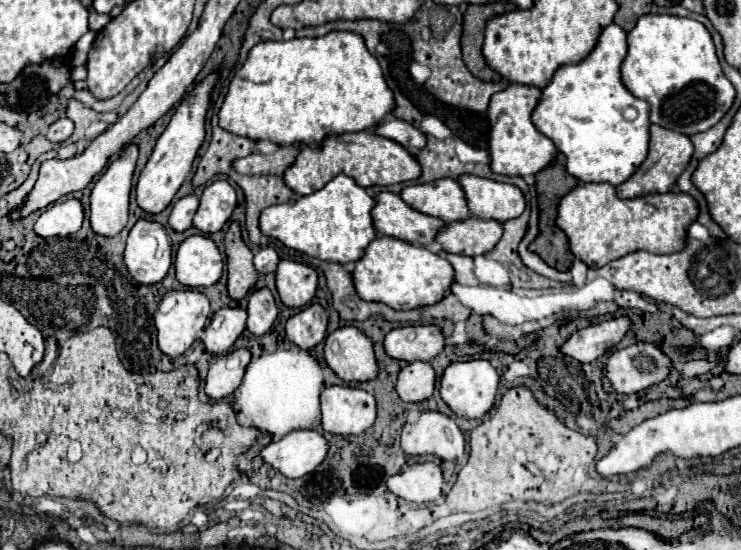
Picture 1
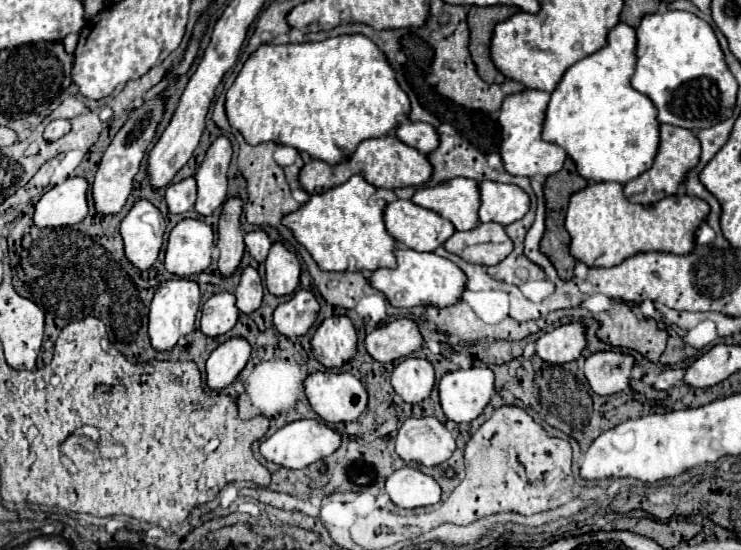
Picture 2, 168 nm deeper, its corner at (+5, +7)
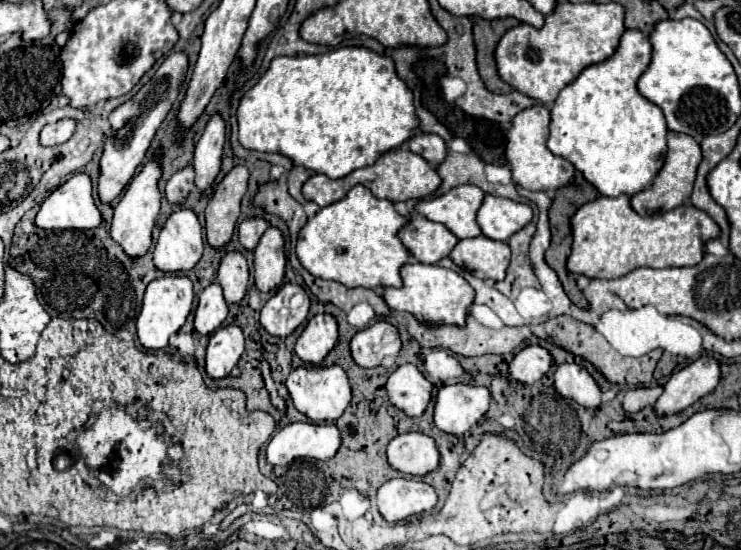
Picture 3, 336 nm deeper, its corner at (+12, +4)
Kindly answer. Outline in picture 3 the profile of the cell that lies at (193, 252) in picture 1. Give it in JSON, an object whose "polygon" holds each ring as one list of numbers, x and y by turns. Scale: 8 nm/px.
{"polygon":[[190,209,174,211,160,231,154,265,164,273,190,271,202,257,204,237,198,217]]}

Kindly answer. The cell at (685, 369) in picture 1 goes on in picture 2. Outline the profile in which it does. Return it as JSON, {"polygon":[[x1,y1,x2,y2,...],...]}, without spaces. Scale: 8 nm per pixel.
{"polygon":[[667,368,659,374,659,378,653,382,653,388,655,390,669,390,673,388,677,382,681,382,685,370,683,368]]}

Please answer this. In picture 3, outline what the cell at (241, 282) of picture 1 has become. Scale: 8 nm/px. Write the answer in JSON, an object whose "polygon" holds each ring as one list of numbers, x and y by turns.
{"polygon":[[238,165,214,187,214,193,206,207,206,239,210,247,222,249,230,243,240,215,240,199,246,193,246,185,248,169]]}

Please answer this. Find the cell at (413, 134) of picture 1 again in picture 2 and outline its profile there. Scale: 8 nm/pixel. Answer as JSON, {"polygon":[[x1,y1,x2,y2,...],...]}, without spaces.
{"polygon":[[403,120,399,128,395,130,395,136,405,142,407,146,417,148,423,154,431,154,439,146,439,134,435,126,425,124,425,122,411,122]]}

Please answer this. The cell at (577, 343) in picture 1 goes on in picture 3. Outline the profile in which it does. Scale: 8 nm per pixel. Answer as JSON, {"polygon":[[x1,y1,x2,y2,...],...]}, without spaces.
{"polygon":[[528,345,510,361,510,377,518,383,534,383,552,367,552,355,542,345]]}

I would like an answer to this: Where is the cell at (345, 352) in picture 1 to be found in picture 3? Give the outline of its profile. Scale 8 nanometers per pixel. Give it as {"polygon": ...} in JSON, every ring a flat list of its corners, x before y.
{"polygon":[[314,315,296,341,296,355,310,365,318,365,338,345,338,323,332,315]]}

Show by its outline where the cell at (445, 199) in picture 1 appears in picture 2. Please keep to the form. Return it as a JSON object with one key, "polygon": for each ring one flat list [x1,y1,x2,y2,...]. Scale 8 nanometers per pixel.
{"polygon":[[467,178,447,180,435,188,419,188,413,202,421,208,435,210,439,216,453,222,457,230,471,230,479,224,477,210,481,206,479,182]]}

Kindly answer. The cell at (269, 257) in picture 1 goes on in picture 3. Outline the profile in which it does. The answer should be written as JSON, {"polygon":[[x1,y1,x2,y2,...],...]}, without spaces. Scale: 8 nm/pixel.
{"polygon":[[246,219,240,223,238,227,238,237,244,249,254,251,256,243,260,241,260,237,264,235,264,231,268,229,268,223,264,219]]}

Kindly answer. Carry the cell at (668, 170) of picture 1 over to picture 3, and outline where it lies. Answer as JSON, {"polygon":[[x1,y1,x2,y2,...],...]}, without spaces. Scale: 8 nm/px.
{"polygon":[[668,131,666,141,668,141,668,153,666,153,664,165,658,171,658,175,654,177,652,185,630,197,630,205,634,207,634,211,638,215,648,215,648,213,656,213,656,211,674,209,674,207,682,205,684,199,688,199,688,195,692,191,692,185,694,185,694,179,696,179,696,169,698,169,698,163,702,161,700,145,690,135,674,133,674,131]]}

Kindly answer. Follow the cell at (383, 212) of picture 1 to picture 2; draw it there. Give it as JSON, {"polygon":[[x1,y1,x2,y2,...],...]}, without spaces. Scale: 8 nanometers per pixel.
{"polygon":[[411,200,387,204,385,224,397,242,417,252,435,252,455,234,455,226,449,220]]}

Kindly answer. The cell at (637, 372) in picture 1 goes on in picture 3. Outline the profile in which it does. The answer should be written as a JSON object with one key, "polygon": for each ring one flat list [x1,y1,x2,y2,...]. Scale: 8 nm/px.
{"polygon":[[564,363,556,369,554,389,562,397,574,399,584,407,598,407,602,401,602,389,586,371,586,367,578,363]]}

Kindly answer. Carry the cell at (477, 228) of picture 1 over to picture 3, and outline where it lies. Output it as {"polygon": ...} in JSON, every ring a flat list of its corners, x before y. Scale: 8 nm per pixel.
{"polygon":[[478,235,472,239,460,239,452,249,450,259,484,281,500,281,510,263,510,247,504,241]]}

